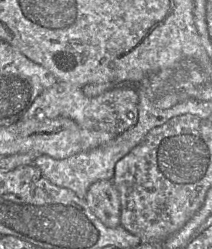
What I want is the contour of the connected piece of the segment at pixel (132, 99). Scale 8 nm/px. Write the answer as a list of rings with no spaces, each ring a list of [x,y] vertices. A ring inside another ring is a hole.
[[[57,81],[36,98],[22,120],[65,117],[87,129],[120,134],[138,122],[138,103],[139,95],[134,87],[117,86],[96,97],[88,97],[82,88]]]

